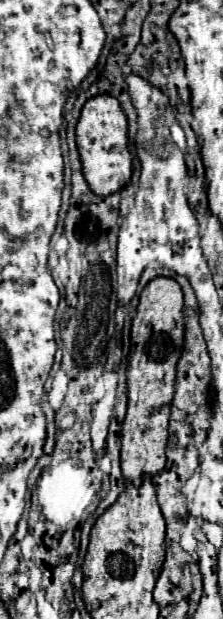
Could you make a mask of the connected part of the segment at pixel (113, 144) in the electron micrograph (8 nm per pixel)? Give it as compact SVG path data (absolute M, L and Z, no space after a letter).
M99 94L85 102L77 124L77 148L91 192L97 192L97 196L109 196L129 184L133 158L127 148L127 116L111 94Z

